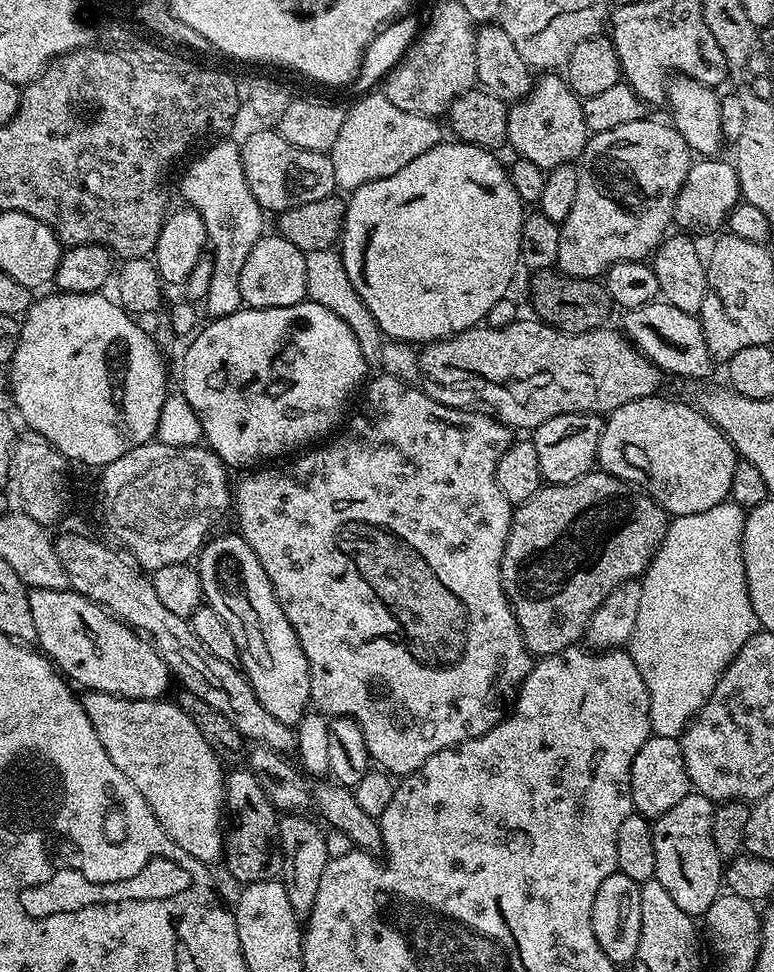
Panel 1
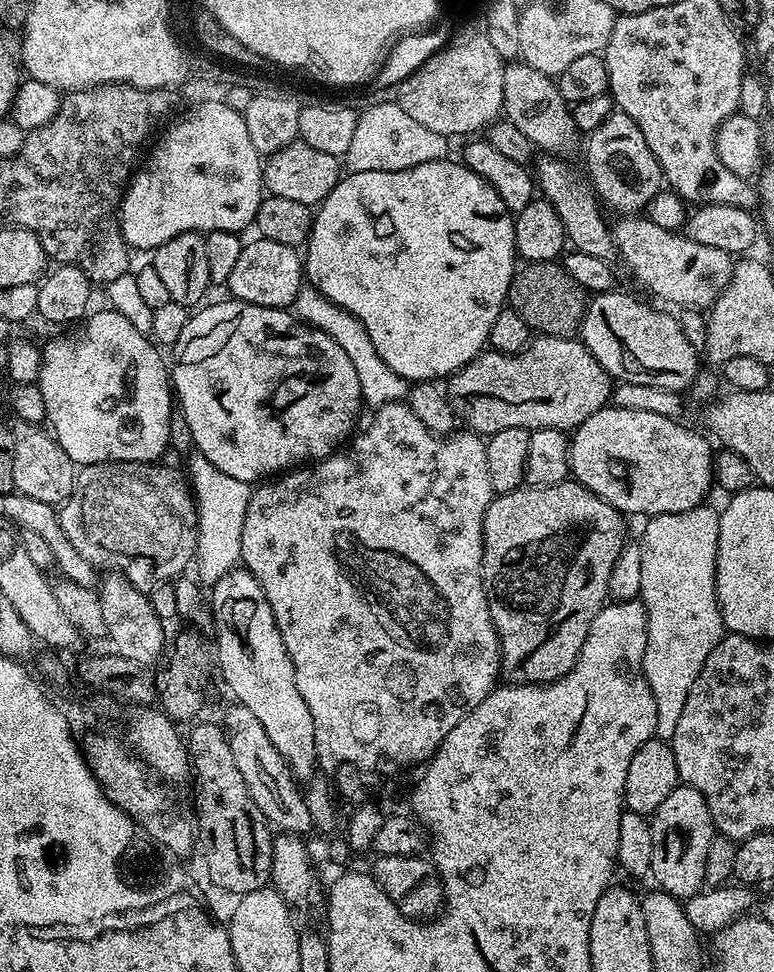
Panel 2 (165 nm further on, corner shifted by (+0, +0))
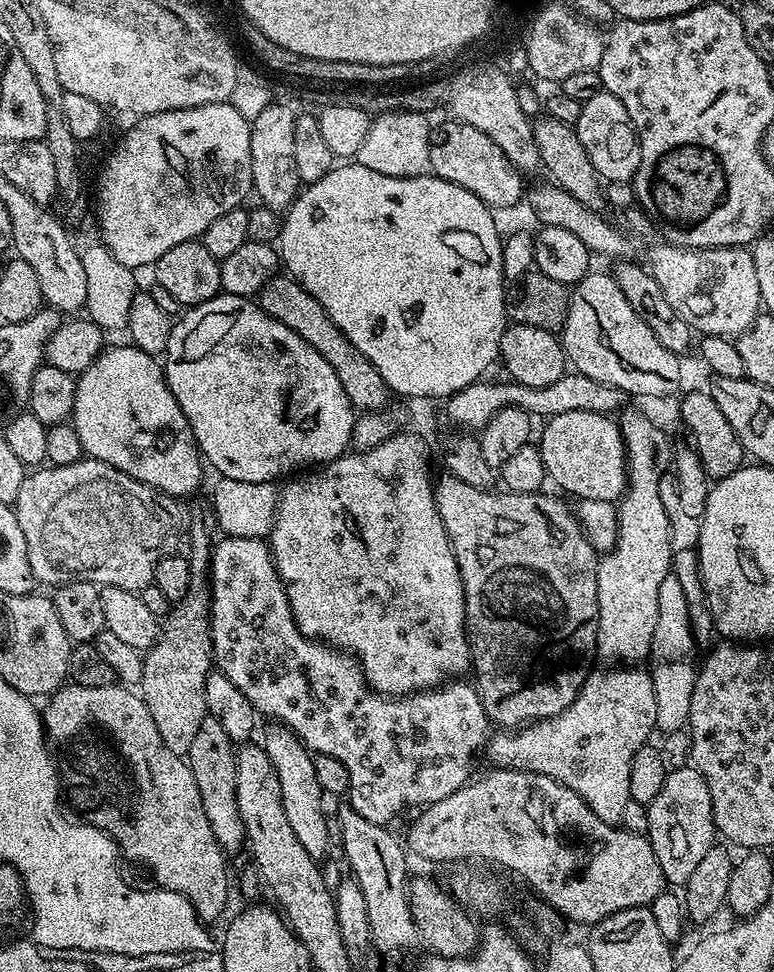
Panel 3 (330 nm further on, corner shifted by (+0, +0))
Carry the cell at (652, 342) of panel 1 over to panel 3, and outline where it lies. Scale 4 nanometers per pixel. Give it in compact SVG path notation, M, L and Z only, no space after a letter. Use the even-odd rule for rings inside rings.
M589 271L571 289L562 343L567 363L575 371L586 378L598 378L603 384L618 386L633 397L668 396L681 391L681 357L666 350L666 346L654 338L654 330L634 314L630 302L622 298L616 279L607 271Z

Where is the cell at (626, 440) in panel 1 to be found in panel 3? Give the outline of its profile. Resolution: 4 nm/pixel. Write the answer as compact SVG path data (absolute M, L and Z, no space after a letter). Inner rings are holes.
M570 410L566 414L558 414L551 417L547 421L548 424L544 428L544 433L541 434L540 440L538 436L538 447L542 454L542 462L544 463L544 470L549 481L552 480L561 488L561 493L569 492L570 495L576 496L580 500L610 500L613 502L619 501L620 497L624 495L628 487L628 453L624 450L624 440L620 436L620 426L611 415L603 416L602 414L594 414L593 412L587 412L586 410Z

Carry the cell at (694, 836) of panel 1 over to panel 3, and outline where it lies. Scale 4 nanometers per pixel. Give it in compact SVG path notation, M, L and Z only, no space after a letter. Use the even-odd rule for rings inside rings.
M691 766L673 767L669 771L666 782L662 782L662 790L658 790L658 798L647 805L648 840L652 843L654 858L658 858L658 866L662 866L665 881L672 886L683 886L694 874L698 861L706 854L706 850L714 847L718 840L716 823L712 817L710 790Z

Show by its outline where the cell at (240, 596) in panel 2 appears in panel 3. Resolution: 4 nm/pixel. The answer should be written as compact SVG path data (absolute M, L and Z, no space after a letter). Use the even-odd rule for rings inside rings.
M286 726L273 727L273 732L268 732L262 741L264 753L274 762L274 770L278 774L278 786L282 786L282 807L286 809L286 819L294 834L298 834L298 842L306 854L320 862L328 852L330 841L330 821L324 813L324 800L326 793L318 782L318 774L314 774L314 756L300 739Z

